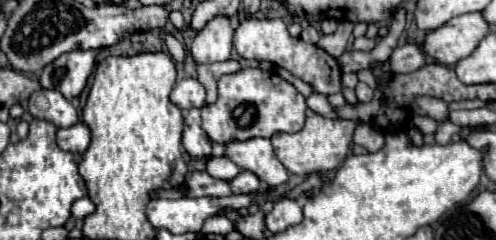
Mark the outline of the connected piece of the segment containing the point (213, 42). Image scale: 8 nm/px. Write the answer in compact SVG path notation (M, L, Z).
M216 16L210 20L192 42L192 58L196 64L214 64L226 62L232 52L232 36L234 26L228 18Z

